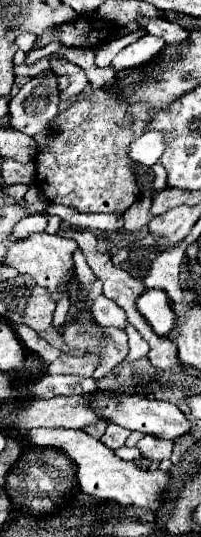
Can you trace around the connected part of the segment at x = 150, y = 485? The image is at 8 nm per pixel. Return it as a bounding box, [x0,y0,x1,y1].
[26,428,168,510]

